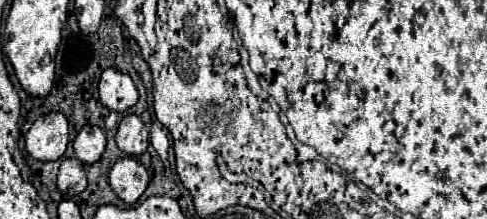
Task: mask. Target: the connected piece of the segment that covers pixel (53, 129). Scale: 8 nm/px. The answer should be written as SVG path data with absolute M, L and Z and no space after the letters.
M48 113L34 121L28 129L26 151L38 161L54 161L60 159L68 145L68 121L62 113Z

